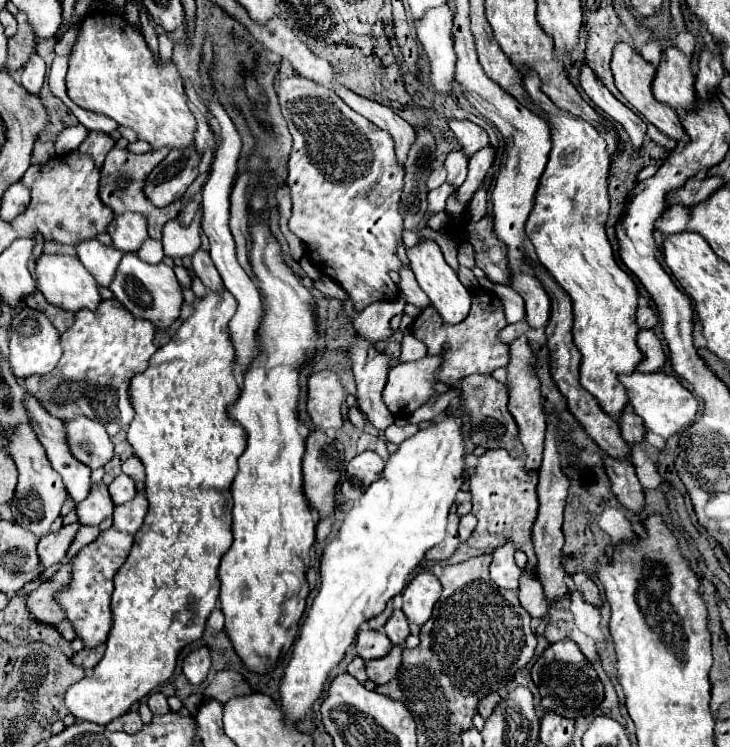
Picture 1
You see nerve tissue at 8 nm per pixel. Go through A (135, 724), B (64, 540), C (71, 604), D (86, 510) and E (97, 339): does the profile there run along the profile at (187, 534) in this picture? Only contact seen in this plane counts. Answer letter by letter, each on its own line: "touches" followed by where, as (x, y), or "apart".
A: touches (121, 716)
B: apart
C: touches (113, 590)
D: apart
E: touches (128, 389)

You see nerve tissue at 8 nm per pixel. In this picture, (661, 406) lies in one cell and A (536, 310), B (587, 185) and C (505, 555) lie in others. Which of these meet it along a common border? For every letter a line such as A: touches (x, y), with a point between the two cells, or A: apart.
A: apart
B: touches (623, 384)
C: apart

